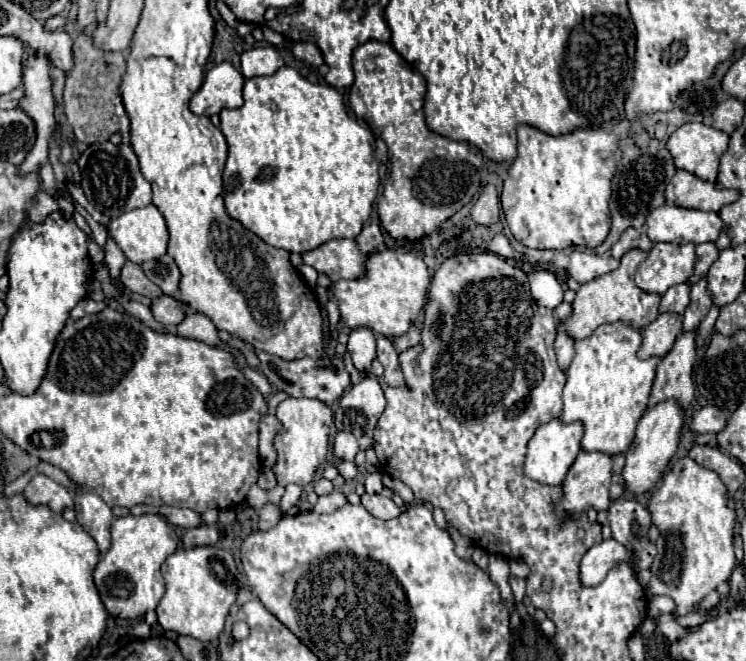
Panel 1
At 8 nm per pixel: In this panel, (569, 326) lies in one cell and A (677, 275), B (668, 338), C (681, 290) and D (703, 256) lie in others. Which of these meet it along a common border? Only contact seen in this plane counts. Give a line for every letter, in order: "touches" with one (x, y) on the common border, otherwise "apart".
A: touches (639, 286)
B: touches (651, 321)
C: touches (659, 304)
D: apart

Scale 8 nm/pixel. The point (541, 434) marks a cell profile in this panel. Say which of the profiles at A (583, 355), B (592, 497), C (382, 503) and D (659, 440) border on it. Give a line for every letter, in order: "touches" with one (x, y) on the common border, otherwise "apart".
A: touches (574, 422)
B: touches (570, 466)
C: apart
D: apart

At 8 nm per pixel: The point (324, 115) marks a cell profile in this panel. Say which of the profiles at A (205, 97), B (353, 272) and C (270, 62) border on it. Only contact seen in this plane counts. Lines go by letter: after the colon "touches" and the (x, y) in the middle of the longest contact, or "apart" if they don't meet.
A: touches (242, 100)
B: touches (327, 242)
C: touches (266, 75)

